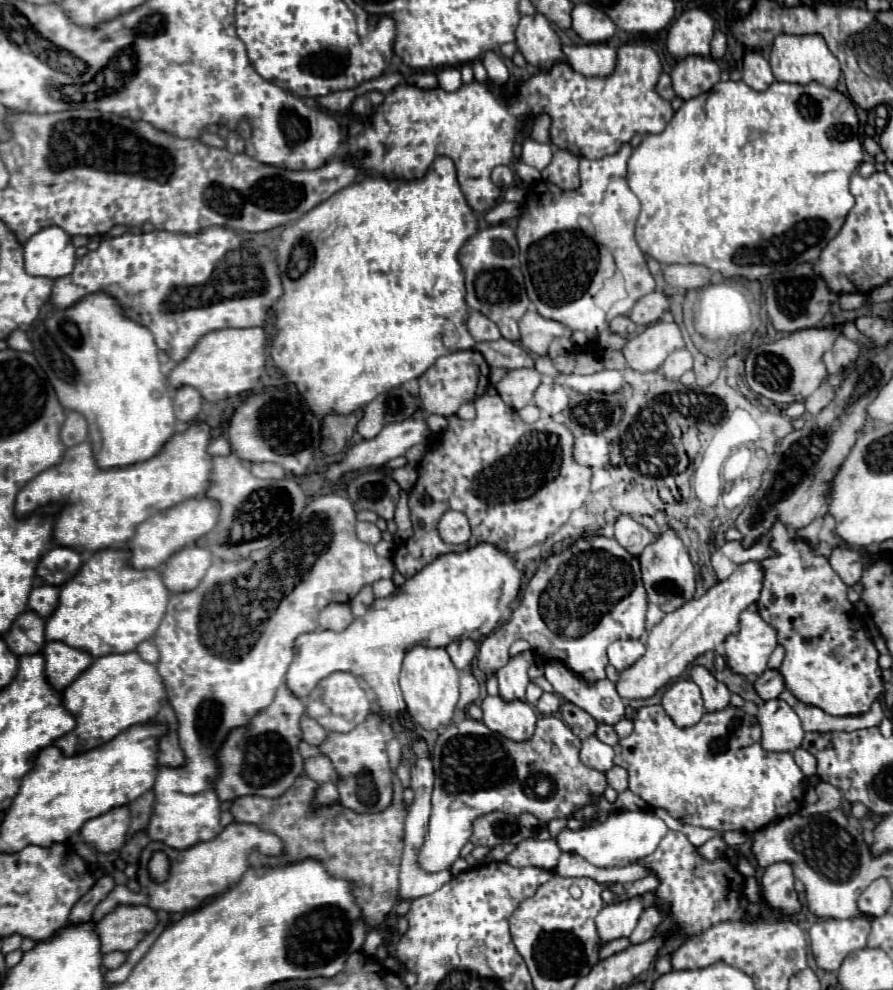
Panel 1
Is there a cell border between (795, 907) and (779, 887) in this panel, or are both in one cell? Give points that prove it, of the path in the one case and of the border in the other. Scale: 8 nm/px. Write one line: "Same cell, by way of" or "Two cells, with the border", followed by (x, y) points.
Same cell, by way of (789, 904)

